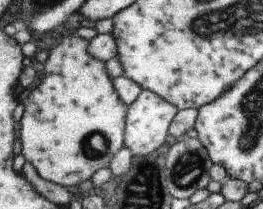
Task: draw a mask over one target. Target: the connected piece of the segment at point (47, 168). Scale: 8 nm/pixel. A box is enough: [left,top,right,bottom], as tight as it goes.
[19,33,126,191]

